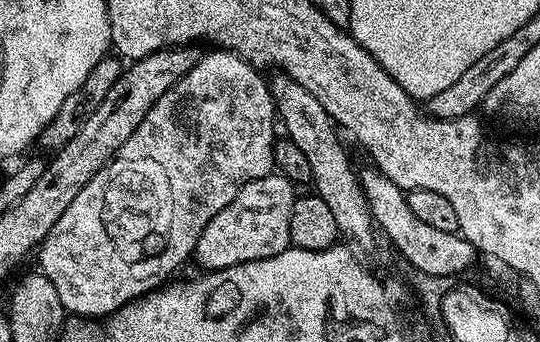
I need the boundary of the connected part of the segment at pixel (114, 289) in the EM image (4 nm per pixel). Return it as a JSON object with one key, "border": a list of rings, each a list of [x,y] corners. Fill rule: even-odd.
{"border":[[[214,48],[211,51],[211,54],[203,53],[196,68],[192,68],[192,72],[188,72],[176,85],[168,88],[168,92],[164,92],[164,96],[160,96],[160,100],[156,100],[156,104],[152,104],[148,116],[144,116],[140,128],[136,128],[136,132],[132,132],[132,136],[128,136],[124,148],[120,148],[120,152],[115,158],[103,170],[96,172],[96,176],[92,176],[92,180],[88,180],[88,184],[84,184],[84,188],[80,188],[80,192],[76,192],[76,200],[72,200],[72,204],[68,204],[64,216],[60,216],[60,220],[56,220],[52,232],[48,232],[48,236],[42,241],[41,246],[37,247],[36,258],[38,256],[38,262],[42,265],[39,266],[41,273],[46,274],[48,280],[52,280],[52,284],[56,284],[56,293],[59,294],[60,304],[64,304],[67,315],[77,316],[82,320],[102,320],[115,314],[121,306],[127,306],[135,298],[150,293],[159,285],[158,245],[161,242],[163,248],[166,249],[167,268],[176,269],[185,258],[189,259],[193,255],[196,240],[200,240],[200,232],[204,232],[204,228],[208,228],[208,220],[212,220],[212,216],[216,216],[216,212],[220,212],[220,208],[228,208],[228,204],[232,204],[236,192],[240,192],[240,188],[244,188],[244,184],[248,184],[252,180],[260,180],[274,170],[276,111],[274,97],[270,94],[267,79],[265,77],[262,79],[258,75],[261,73],[249,62],[244,61],[240,55],[235,54],[233,50]],[[118,274],[126,282],[118,282]]]}

